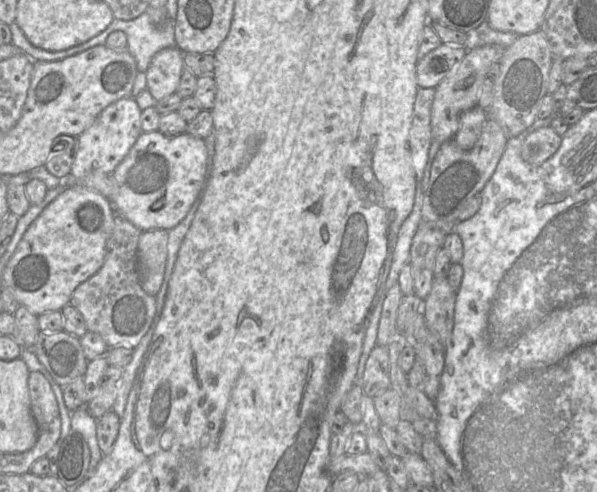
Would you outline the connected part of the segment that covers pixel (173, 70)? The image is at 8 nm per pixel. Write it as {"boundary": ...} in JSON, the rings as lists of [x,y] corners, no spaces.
{"boundary":[[[177,46],[164,48],[152,58],[145,75],[147,88],[156,101],[176,93],[185,68],[183,58]]]}

